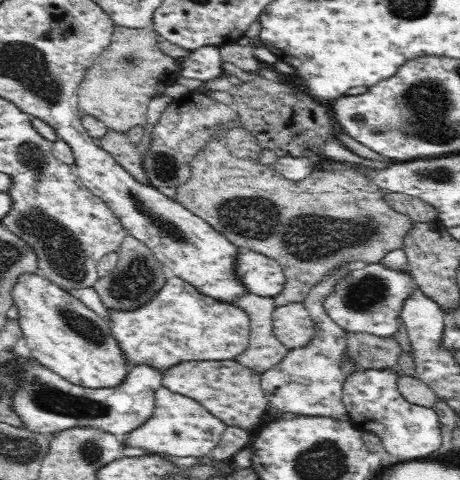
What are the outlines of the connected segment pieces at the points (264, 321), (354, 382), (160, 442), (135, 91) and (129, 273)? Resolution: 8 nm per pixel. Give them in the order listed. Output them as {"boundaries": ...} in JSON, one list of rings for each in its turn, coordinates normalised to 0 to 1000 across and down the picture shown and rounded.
{"boundaries":[[[[535,613],[504,629],[526,642],[543,663],[543,717],[511,746],[530,765],[543,765],[565,779],[609,758],[626,727],[602,706],[593,690],[596,638],[591,619]]],[[[863,767],[774,771],[748,796],[746,840],[774,894],[822,908],[839,946],[863,963],[891,963],[957,938],[961,896],[952,863],[939,850],[889,840],[865,817],[870,788]]],[[[352,804],[337,821],[333,863],[315,881],[289,898],[263,906],[257,915],[267,931],[309,935],[320,944],[361,946],[400,954],[400,950],[452,950],[474,929],[483,902],[489,898],[487,877],[443,850],[426,833],[396,825]]],[[[252,54],[239,92],[189,146],[183,167],[170,177],[170,221],[176,233],[220,250],[237,271],[276,277],[283,267],[311,265],[322,248],[322,217],[354,183],[352,158],[385,148],[389,131],[378,119],[348,102],[348,71],[324,58],[283,58]]],[[[280,488],[270,496],[254,527],[259,540],[252,558],[230,581],[213,577],[202,592],[207,613],[235,648],[285,650],[309,644],[361,592],[367,573],[363,560],[309,500],[300,502]]]]}

